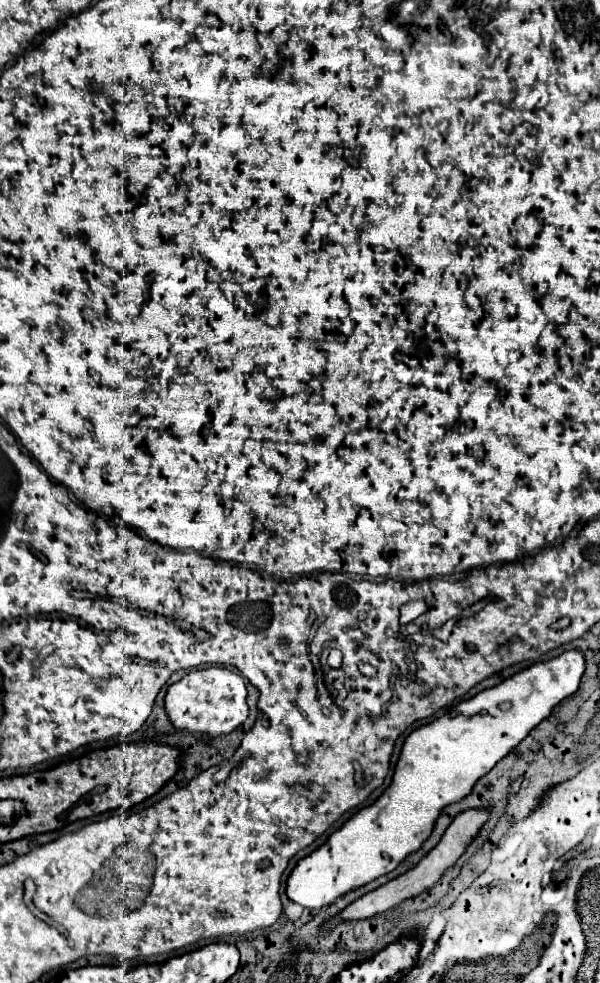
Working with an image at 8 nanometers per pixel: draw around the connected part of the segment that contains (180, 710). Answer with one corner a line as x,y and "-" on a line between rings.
210,666
210,668
194,670
168,688
164,708
168,712
170,722
178,726
178,730
222,736
238,728
248,718
246,684
240,674
226,668

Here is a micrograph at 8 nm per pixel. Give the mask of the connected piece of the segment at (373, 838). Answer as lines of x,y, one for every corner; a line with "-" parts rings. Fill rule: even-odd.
568,650
562,652
560,656
546,660
546,662
536,662
528,666
526,670
506,678
494,688
482,690
470,700
462,700
456,706
452,706
444,716
436,718
434,722
416,728
402,746
400,760
396,762
394,768
394,778
392,784
384,790
384,794
370,806
358,810
352,814
342,828
330,834
330,838
316,848
310,856
304,856
296,868
290,872
286,880
286,896
302,904
304,908
318,910
322,906
332,904
338,896
346,894
352,888
364,886
388,872
392,872
408,854
416,852
424,840
430,836
434,822
440,814
440,810
452,802
462,800
464,796
470,794
472,786
488,774
498,760
502,760
506,754
514,750
518,742
522,742
532,728
536,728
544,718
550,716
552,708
560,704
564,698
574,694
580,686
580,678
584,674
584,654
580,650

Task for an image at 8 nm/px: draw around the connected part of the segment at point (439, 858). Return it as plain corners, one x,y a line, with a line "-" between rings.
468,810
468,812
458,814
458,816
454,818
454,822
450,824
450,828
446,830
446,834
442,836
442,840
438,842
438,846
436,846
434,850
430,850
428,856
424,856
412,870
404,872
402,876
390,880
388,884
380,886
378,890
368,892
366,896
362,896
362,898
358,898
356,902
352,902
348,908
344,908
344,910
340,912
340,916
336,916
336,924
338,924
340,920
362,920
362,918
370,918
370,916
374,916
374,914
386,912
386,910
398,906
400,902
404,902
404,900
408,900
408,898
412,898
412,896
418,896
418,894
422,894
424,890
432,888
432,886
440,880
440,876
444,874
444,870
450,868
450,866
462,856
462,852
466,850
466,846
472,842
472,838
478,834
480,826
482,826
486,820
488,820
488,810

